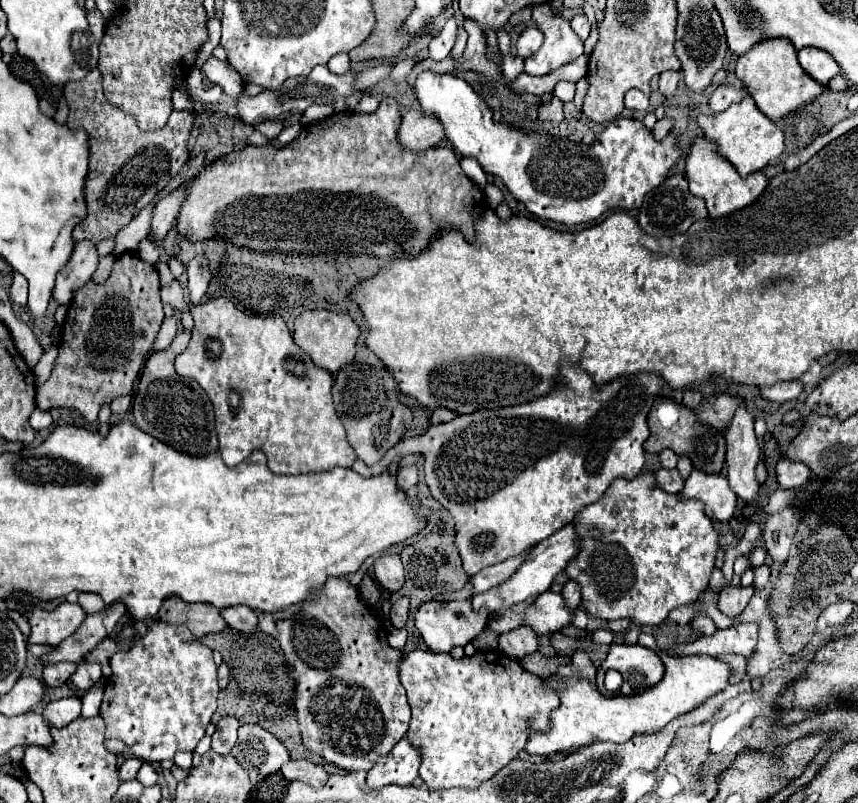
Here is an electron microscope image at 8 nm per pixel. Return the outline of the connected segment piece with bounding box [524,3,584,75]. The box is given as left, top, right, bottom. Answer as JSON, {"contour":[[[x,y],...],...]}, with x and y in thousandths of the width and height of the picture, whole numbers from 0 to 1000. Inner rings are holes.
{"contour":[[[641,4],[620,9],[620,26],[634,41],[634,54],[620,71],[611,76],[613,91],[636,93],[681,66],[681,54],[667,39],[664,26],[653,21]]]}

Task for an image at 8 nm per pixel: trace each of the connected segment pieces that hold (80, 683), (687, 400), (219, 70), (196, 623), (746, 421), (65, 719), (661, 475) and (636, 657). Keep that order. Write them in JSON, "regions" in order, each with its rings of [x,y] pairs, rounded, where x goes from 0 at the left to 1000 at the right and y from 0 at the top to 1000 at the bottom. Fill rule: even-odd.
{"regions":[[[[96,823],[91,826],[91,833],[89,838],[82,843],[84,851],[91,856],[91,858],[105,858],[112,848],[117,848],[119,843],[119,832],[114,826],[105,826]]],[[[800,484],[796,491],[795,503],[807,511],[819,498],[818,491],[811,484]]],[[[249,70],[244,72],[234,88],[246,103],[256,106],[263,118],[276,123],[284,110],[284,102],[279,91],[266,77],[249,73]]],[[[196,743],[186,761],[182,763],[184,773],[196,776],[214,776],[219,783],[228,791],[242,791],[242,788],[256,788],[263,781],[263,773],[259,771],[256,761],[245,751],[217,751],[210,743]]],[[[862,504],[844,534],[846,544],[846,594],[851,606],[867,624],[876,624],[883,616],[883,599],[879,592],[886,559],[879,542],[879,519]]],[[[77,868],[70,873],[61,873],[51,883],[51,895],[58,903],[79,903],[82,898],[91,895],[96,885],[96,870],[93,868]]],[[[767,584],[765,587],[765,604],[776,614],[790,614],[793,604],[797,604],[797,597],[788,584]]],[[[711,803],[709,818],[699,826],[695,851],[702,856],[704,838],[718,833],[725,841],[723,863],[741,863],[746,858],[765,853],[774,841],[772,821],[765,811],[748,803]]]]}

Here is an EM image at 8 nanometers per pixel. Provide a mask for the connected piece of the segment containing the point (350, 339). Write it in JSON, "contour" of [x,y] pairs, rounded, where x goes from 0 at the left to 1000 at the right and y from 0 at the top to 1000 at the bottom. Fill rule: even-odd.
{"contour":[[[352,387],[345,400],[343,400],[343,427],[357,437],[364,450],[385,462],[385,465],[392,465],[399,455],[408,452],[413,447],[413,432],[415,432],[415,422],[420,417],[420,410],[417,405],[410,400],[408,392],[403,390],[387,390],[387,387]]]}

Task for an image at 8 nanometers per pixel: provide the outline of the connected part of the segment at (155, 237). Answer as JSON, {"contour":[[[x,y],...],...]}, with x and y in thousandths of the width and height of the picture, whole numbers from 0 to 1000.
{"contour":[[[207,233],[203,240],[198,240],[184,250],[184,255],[179,260],[179,270],[177,270],[177,288],[172,293],[177,300],[182,300],[182,303],[189,300],[191,293],[200,285],[200,280],[205,278],[205,268],[214,253],[214,243],[217,243],[217,235]]]}

